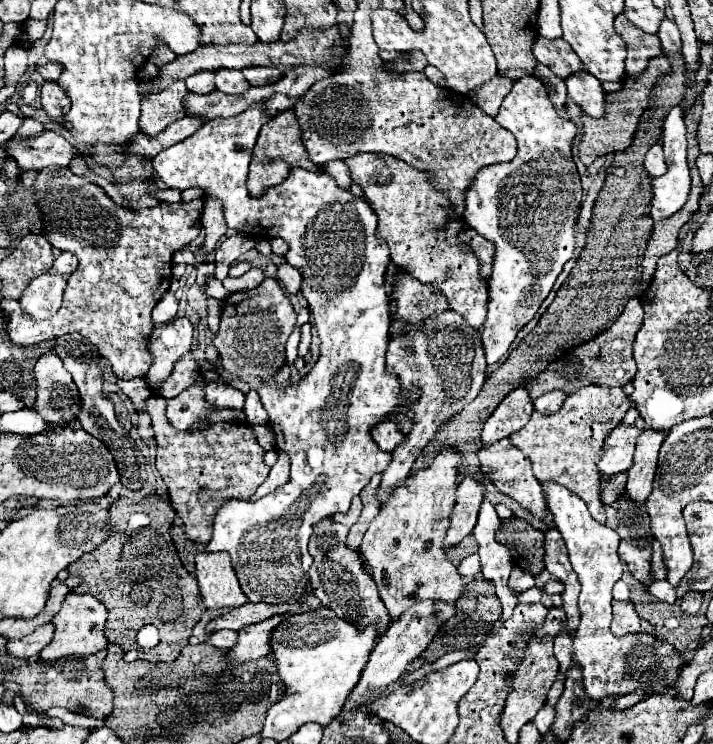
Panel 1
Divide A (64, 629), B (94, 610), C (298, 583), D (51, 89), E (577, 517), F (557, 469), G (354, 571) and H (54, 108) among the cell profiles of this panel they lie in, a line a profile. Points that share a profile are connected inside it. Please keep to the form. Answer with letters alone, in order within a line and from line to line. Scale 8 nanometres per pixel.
A B
C
D H
E
F
G

